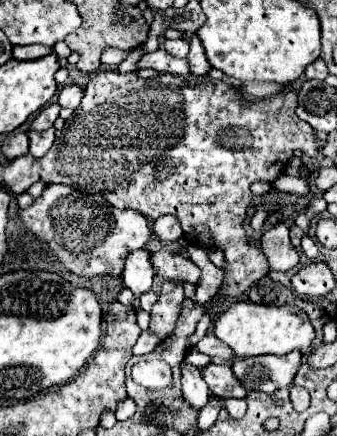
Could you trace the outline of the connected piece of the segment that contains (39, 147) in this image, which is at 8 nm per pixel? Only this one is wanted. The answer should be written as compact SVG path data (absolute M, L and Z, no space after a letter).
M49 128L49 130L43 130L43 132L29 130L27 134L29 134L29 140L31 140L29 154L33 154L37 158L41 158L51 148L51 144L55 140L55 128Z

